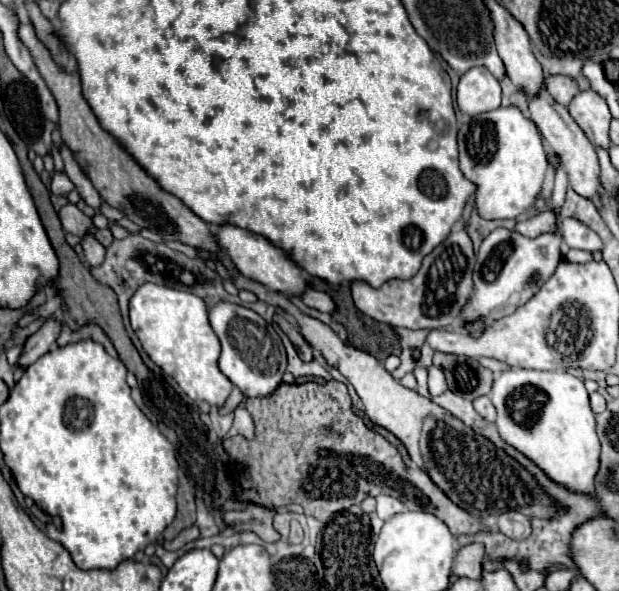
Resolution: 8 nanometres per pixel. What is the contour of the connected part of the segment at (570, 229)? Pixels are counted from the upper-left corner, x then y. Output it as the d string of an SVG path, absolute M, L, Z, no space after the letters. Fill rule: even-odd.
M562 218L560 232L562 232L564 242L566 242L570 248L586 250L586 252L602 250L602 240L600 240L600 236L598 236L594 230L590 230L588 226L584 226L582 222L574 220L574 218Z

